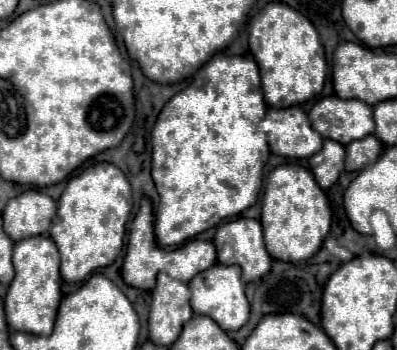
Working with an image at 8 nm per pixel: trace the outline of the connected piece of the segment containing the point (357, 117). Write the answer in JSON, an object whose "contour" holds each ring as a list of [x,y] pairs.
{"contour":[[[337,95],[319,99],[309,111],[309,121],[325,139],[341,145],[373,133],[373,107],[357,99],[339,99]]]}

